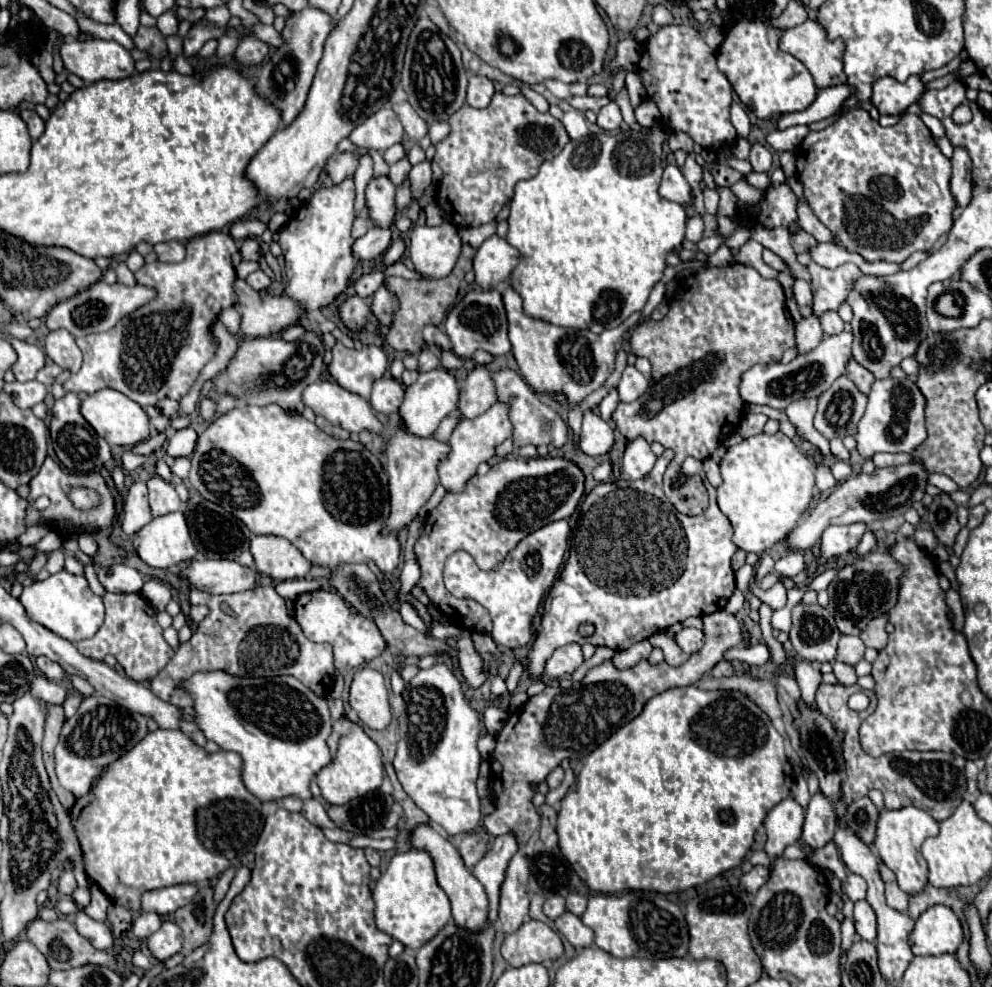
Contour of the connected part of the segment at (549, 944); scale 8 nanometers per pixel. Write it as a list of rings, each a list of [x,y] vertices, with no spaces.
[[[529,919],[515,933],[505,935],[501,955],[511,967],[543,963],[547,959],[555,961],[563,955],[563,943],[559,935],[545,923]]]

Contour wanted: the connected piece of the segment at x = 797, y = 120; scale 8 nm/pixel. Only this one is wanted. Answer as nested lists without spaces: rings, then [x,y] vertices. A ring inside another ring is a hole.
[[[837,85],[837,87],[827,87],[827,89],[819,89],[817,99],[799,113],[785,113],[779,117],[777,127],[779,129],[787,129],[793,125],[809,125],[813,121],[823,121],[831,115],[835,115],[841,109],[841,103],[853,93],[853,89],[849,85]]]

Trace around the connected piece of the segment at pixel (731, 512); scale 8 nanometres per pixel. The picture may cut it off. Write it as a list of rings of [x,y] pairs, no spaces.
[[[777,431],[773,435],[761,433],[755,437],[747,437],[741,443],[729,447],[721,459],[719,469],[721,469],[723,483],[717,487],[717,503],[719,503],[719,509],[729,517],[729,521],[735,529],[733,543],[747,553],[753,551],[753,553],[761,555],[763,551],[771,549],[777,541],[787,537],[789,531],[797,525],[799,517],[807,511],[807,507],[813,499],[813,491],[815,491],[813,463],[781,431]]]

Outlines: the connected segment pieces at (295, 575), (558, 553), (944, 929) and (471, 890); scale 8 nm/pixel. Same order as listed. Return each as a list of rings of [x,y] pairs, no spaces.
[[[255,535],[251,539],[251,553],[257,571],[275,581],[301,579],[311,569],[311,563],[303,557],[303,553],[283,537]]]
[[[567,521],[549,523],[533,535],[527,535],[507,557],[501,565],[497,565],[493,571],[481,571],[473,557],[465,551],[453,553],[445,563],[445,587],[455,597],[475,599],[481,603],[493,619],[493,631],[491,637],[497,645],[503,647],[525,647],[533,643],[533,619],[539,611],[539,605],[547,593],[547,589],[553,585],[559,567],[563,563],[563,555],[567,551],[567,535],[569,525]]]
[[[933,905],[915,921],[909,933],[913,955],[955,953],[963,939],[963,929],[955,913],[945,905]]]
[[[421,823],[421,825],[413,827],[413,831],[409,835],[409,843],[411,843],[413,849],[423,849],[423,851],[427,851],[431,855],[433,865],[435,865],[435,873],[437,873],[437,883],[447,893],[447,897],[451,901],[455,923],[459,927],[469,927],[471,931],[481,929],[485,925],[485,919],[487,919],[487,895],[485,895],[485,889],[471,875],[471,871],[465,869],[465,865],[461,863],[459,851],[449,843],[449,839],[443,837],[429,823]]]

